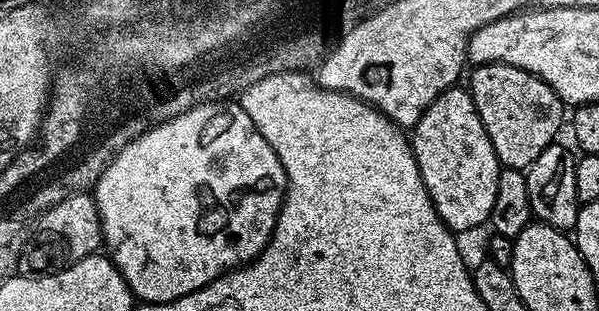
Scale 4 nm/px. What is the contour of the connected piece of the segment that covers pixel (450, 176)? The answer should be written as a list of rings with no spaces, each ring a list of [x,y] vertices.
[[[452,87],[437,95],[409,133],[411,150],[433,207],[456,235],[490,222],[501,168],[470,92],[459,88]]]

